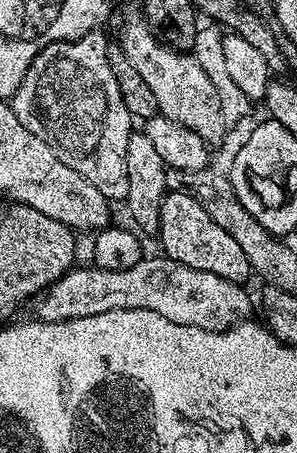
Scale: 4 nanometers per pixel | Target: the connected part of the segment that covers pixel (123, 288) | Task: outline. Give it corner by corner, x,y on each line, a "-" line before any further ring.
145,256
134,268
125,270
87,265
67,270
57,282
36,295
31,306
39,321
69,322
115,310
149,310
166,316
166,320
174,320
174,324
203,330
228,330
253,317
252,298
241,283
222,280
222,276
202,272
202,268
186,268
186,264
178,264
178,260

